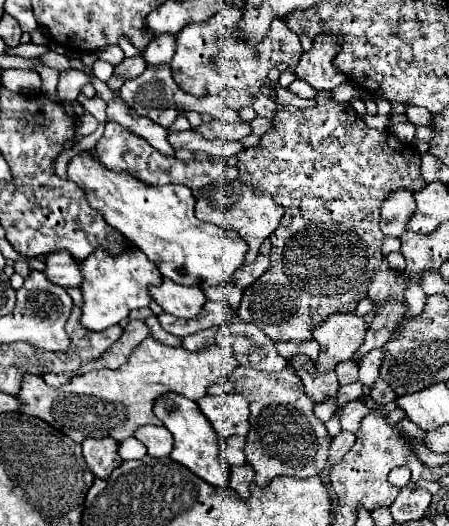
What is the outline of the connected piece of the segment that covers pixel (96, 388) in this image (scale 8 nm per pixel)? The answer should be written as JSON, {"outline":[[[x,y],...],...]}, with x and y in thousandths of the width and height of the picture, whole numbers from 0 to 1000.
{"outline":[[[325,643],[294,665],[267,700],[227,700],[183,715],[174,711],[129,738],[107,734],[94,715],[53,711],[49,738],[40,745],[45,783],[116,806],[174,844],[200,829],[249,829],[272,840],[290,833],[307,810],[356,806],[339,787],[339,768],[361,745],[396,745],[423,760],[441,760],[459,753],[459,738],[472,726],[490,726],[499,715],[517,711],[526,696],[530,688],[517,677],[517,662],[499,662],[490,654],[477,654],[454,669],[419,669],[410,662],[383,662],[343,643]]]}

